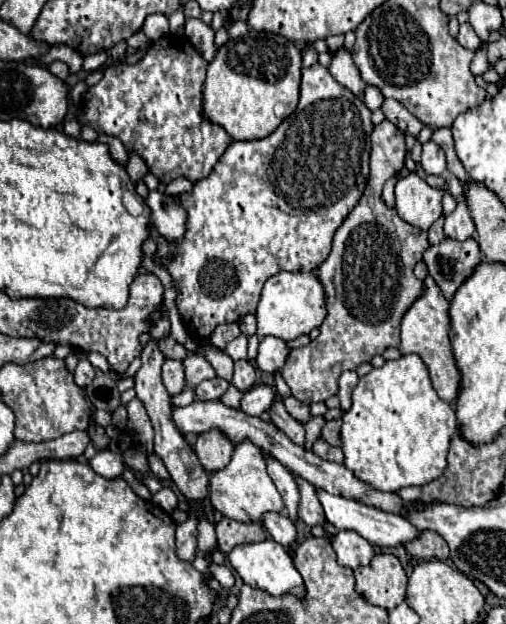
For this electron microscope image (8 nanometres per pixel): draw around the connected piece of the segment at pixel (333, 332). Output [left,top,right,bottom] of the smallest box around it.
[283,121,429,403]

